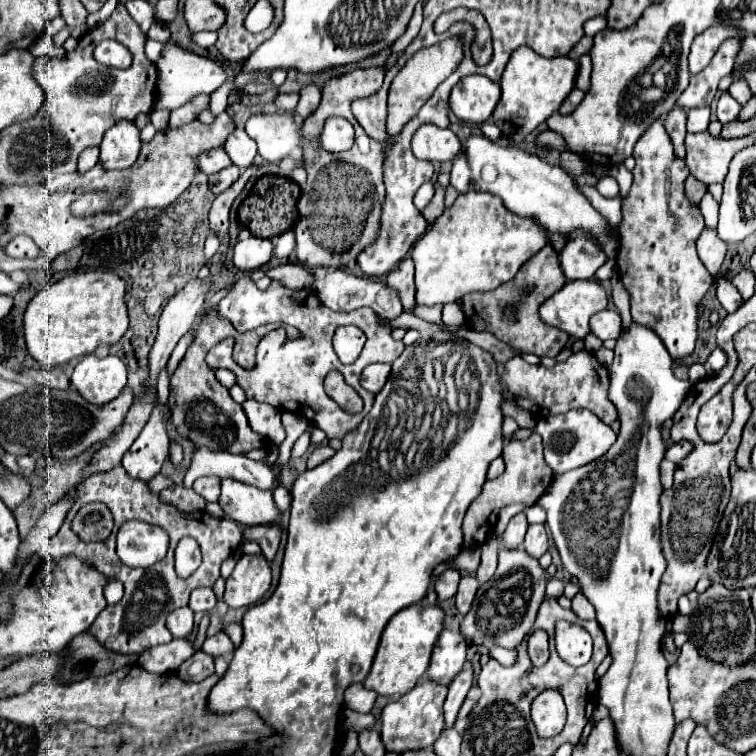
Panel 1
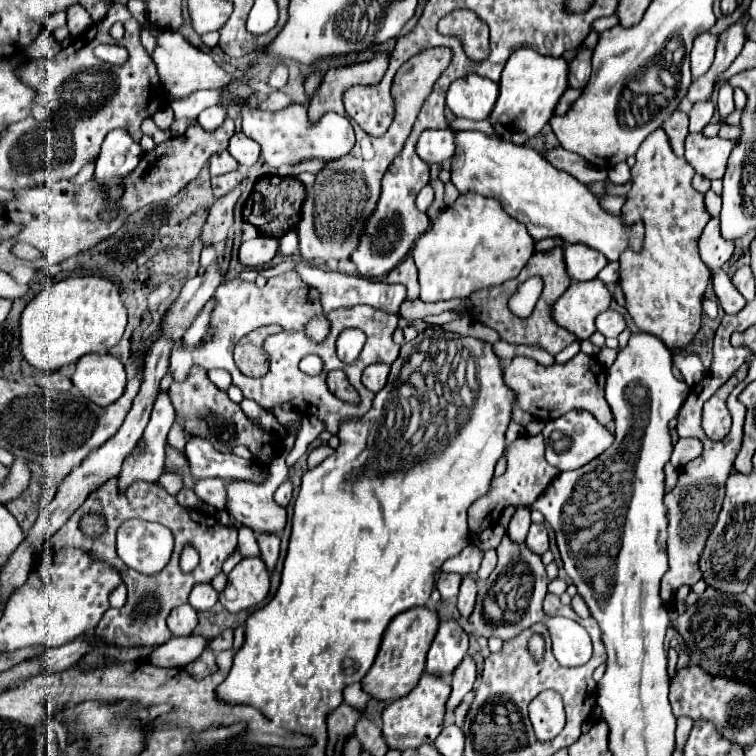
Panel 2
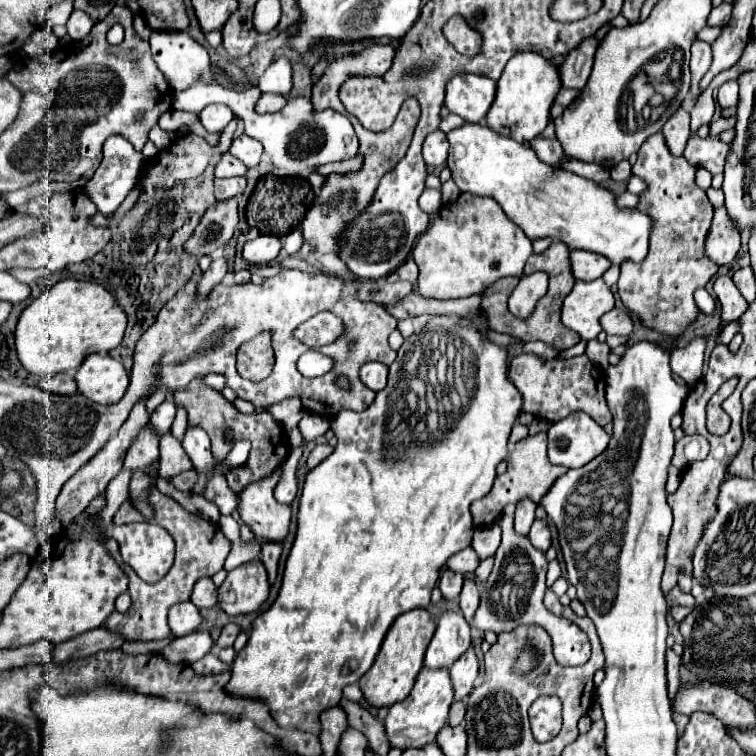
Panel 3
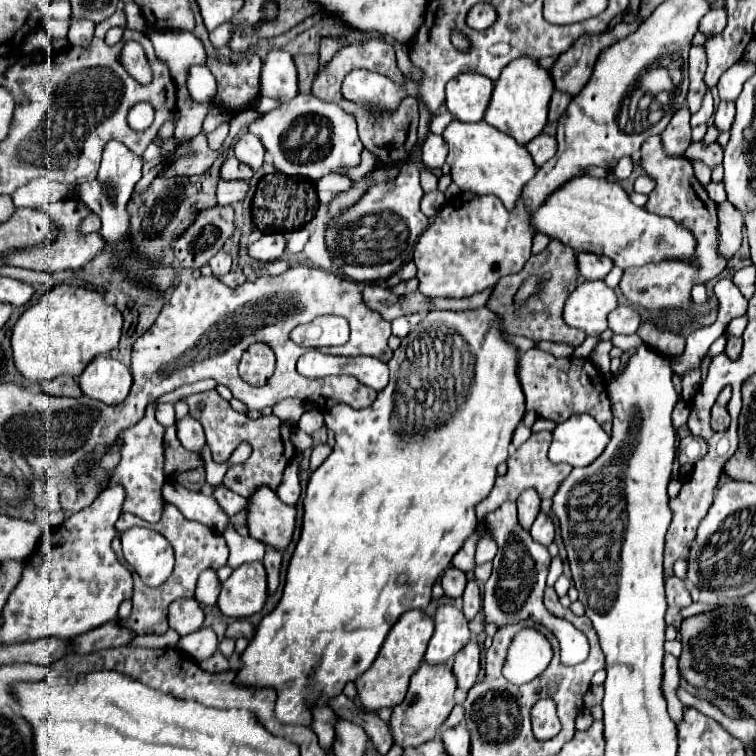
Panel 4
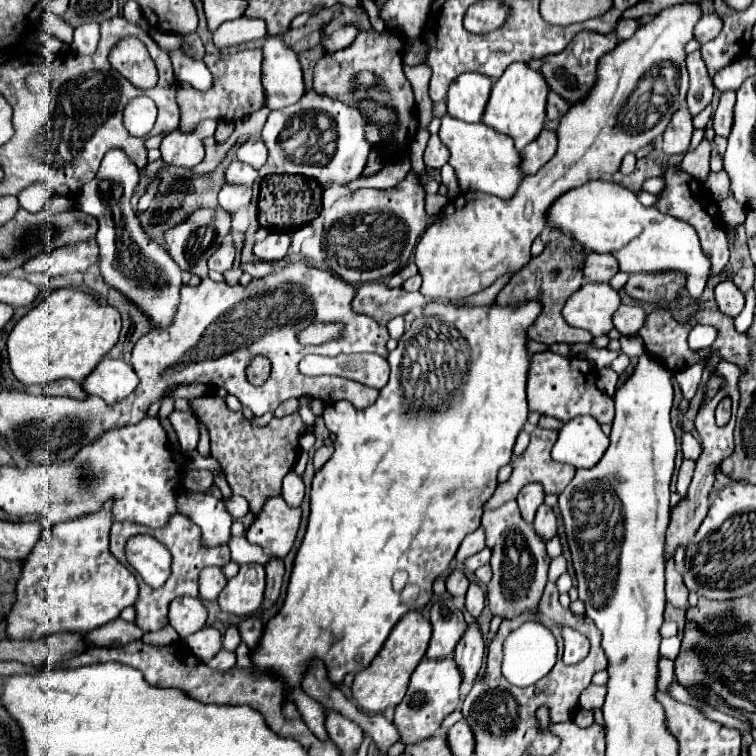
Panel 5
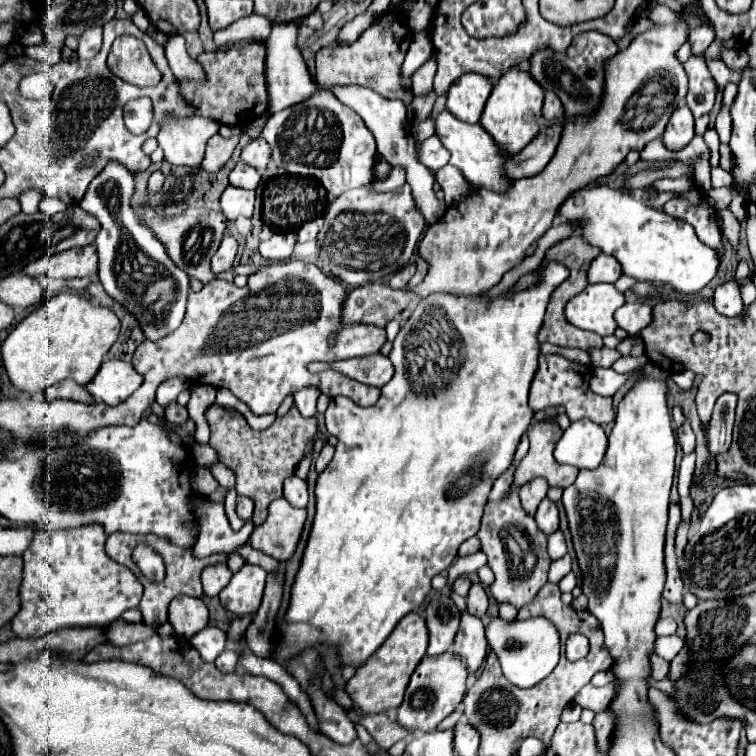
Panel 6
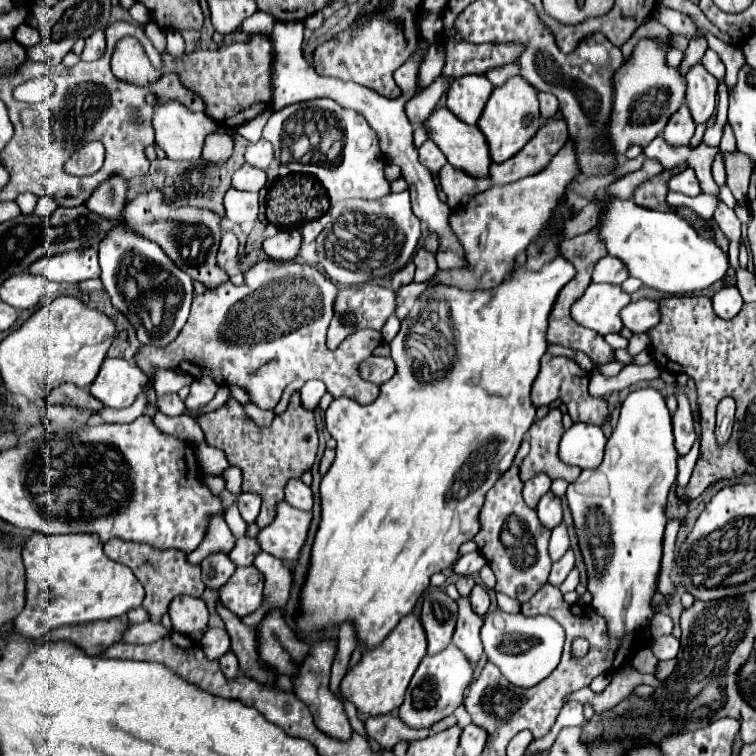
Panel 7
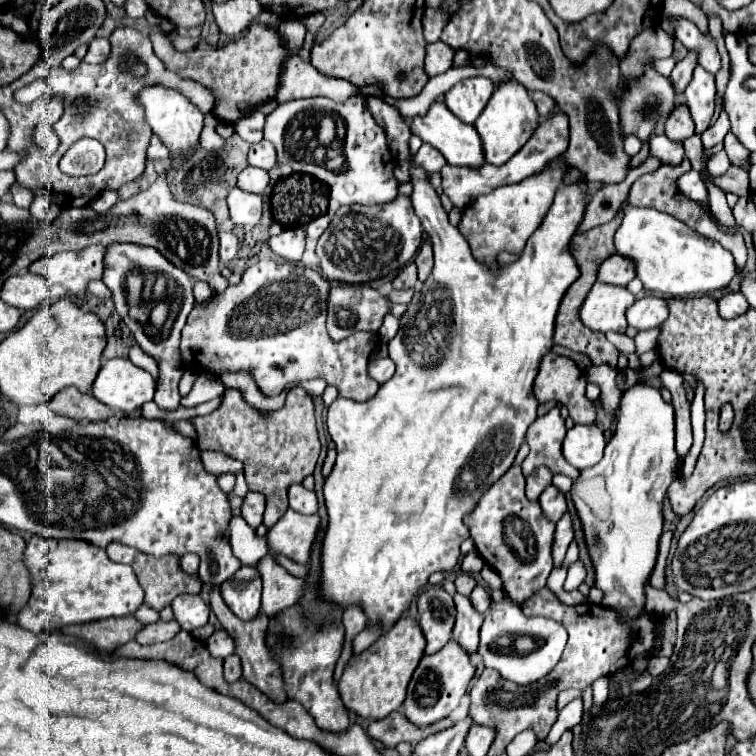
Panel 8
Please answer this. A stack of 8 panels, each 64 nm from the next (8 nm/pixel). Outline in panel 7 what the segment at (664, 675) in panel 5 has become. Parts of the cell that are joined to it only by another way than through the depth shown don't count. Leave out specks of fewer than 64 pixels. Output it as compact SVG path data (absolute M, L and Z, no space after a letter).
M640 648L640 650L634 654L632 666L634 666L638 672L642 672L642 674L654 674L654 672L656 672L656 666L658 666L658 658L650 652L650 648Z

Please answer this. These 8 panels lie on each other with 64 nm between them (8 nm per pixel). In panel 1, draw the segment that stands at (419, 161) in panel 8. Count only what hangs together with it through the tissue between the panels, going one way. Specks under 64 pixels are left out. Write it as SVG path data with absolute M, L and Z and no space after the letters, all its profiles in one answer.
M428 124L414 134L412 152L420 160L446 162L460 154L460 140L450 128L438 128Z

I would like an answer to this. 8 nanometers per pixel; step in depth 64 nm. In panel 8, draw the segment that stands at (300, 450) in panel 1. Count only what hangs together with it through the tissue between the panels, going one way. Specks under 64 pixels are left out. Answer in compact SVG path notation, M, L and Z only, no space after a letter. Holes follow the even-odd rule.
M316 378L316 380L308 380L308 382L300 382L300 386L302 386L310 396L318 396L318 394L324 392L326 380L324 380L324 378ZM302 484L290 486L290 490L288 490L288 502L289 507L294 512L300 512L300 514L316 514L318 512L316 494L310 492L310 490L306 490Z

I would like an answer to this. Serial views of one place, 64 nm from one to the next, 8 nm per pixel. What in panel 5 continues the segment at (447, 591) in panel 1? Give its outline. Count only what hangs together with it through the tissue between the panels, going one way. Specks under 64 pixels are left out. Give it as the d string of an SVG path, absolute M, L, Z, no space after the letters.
M460 568L450 572L448 578L446 578L446 588L452 596L466 596L468 586L470 586L470 582L468 582L468 578L464 576L464 572Z

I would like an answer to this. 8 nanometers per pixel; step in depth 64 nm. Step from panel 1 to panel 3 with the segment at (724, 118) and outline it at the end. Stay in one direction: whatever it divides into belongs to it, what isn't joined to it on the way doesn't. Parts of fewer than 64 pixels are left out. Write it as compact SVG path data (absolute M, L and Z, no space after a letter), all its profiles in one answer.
M728 80L718 90L720 106L736 106L738 102L738 80Z

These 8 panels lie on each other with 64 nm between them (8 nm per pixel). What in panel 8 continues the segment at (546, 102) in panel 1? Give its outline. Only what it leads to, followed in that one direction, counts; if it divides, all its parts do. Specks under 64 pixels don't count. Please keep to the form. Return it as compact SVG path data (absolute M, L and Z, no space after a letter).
M516 80L504 82L500 88L496 88L488 106L484 108L480 118L474 122L474 128L482 140L484 160L494 166L506 164L528 142L528 138L534 134L536 126L538 126L536 106L532 102L530 94L524 90L524 86L520 86Z

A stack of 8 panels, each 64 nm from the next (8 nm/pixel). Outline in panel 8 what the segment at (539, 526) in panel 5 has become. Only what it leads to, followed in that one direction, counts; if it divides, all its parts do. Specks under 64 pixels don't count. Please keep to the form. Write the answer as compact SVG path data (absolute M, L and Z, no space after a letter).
M550 484L542 494L540 494L540 506L544 510L544 514L552 520L558 522L562 518L562 514L566 512L566 496L564 492L560 492L554 484Z

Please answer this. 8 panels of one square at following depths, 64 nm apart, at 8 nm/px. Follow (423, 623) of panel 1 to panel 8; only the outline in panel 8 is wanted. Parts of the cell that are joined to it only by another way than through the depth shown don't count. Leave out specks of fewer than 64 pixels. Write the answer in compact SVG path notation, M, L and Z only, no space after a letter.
M400 618L390 630L386 630L372 646L360 654L352 654L346 662L344 674L338 680L338 690L346 710L354 710L358 716L368 720L382 720L390 712L398 710L406 698L406 688L424 656L424 636L414 618Z

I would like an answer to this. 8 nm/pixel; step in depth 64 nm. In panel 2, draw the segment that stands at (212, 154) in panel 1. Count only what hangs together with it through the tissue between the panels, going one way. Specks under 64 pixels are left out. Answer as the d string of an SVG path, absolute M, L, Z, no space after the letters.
M224 150L224 152L216 154L216 158L212 158L212 162L208 164L208 168L210 168L212 176L222 176L222 174L238 170L238 162L230 156L230 152Z

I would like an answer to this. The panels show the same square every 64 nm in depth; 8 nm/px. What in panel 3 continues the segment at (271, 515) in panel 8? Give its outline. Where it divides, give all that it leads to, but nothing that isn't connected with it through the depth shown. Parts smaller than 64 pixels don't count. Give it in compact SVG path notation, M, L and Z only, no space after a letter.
M202 378L192 380L184 390L176 390L174 392L174 400L178 406L184 406L188 410L188 424L196 424L200 428L206 430L206 434L210 436L212 442L212 454L216 460L226 458L228 452L232 450L232 446L238 440L248 438L252 442L252 452L248 456L248 466L240 466L238 470L232 470L228 474L228 486L230 490L234 490L236 494L240 494L248 484L264 480L268 476L274 474L274 470L288 458L290 454L290 444L288 438L284 434L284 428L272 418L270 412L262 412L262 414L242 414L238 412L220 392L204 386Z

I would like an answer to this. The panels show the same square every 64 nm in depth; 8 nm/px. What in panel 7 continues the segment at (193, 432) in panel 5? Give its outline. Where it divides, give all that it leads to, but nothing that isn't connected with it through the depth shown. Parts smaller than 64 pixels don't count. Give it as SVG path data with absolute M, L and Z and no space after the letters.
M164 394L164 396L156 396L156 404L158 410L166 416L182 416L184 414L184 402L178 398L178 394Z

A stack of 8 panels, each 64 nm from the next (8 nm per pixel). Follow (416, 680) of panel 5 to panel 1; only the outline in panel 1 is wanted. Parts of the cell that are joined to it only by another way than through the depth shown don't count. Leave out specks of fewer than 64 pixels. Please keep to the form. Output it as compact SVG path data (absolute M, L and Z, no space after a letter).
M422 680L408 694L388 702L382 710L382 742L386 750L402 754L406 750L430 748L440 736L440 732L444 730L442 704L446 694L448 694L448 686L438 684L434 680Z

